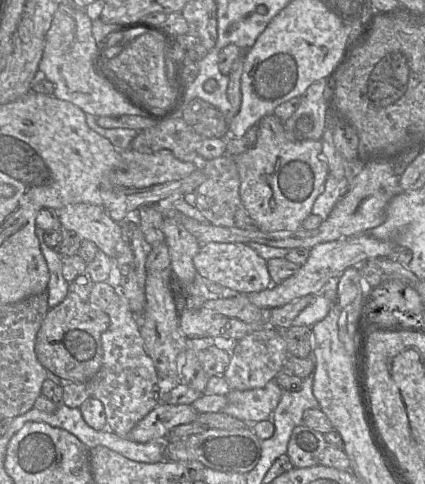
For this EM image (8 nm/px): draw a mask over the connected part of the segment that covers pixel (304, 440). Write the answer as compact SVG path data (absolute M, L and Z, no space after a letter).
M300 425L291 433L287 455L296 468L312 467L319 464L320 454L327 446L324 434Z

